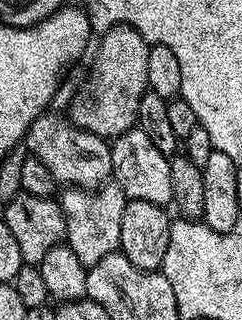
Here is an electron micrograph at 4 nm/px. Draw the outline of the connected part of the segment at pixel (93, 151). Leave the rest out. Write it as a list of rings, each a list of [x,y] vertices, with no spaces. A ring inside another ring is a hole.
[[[49,110],[30,126],[26,147],[54,174],[57,185],[98,188],[112,175],[112,149],[105,137],[82,130],[71,119],[55,116]]]

